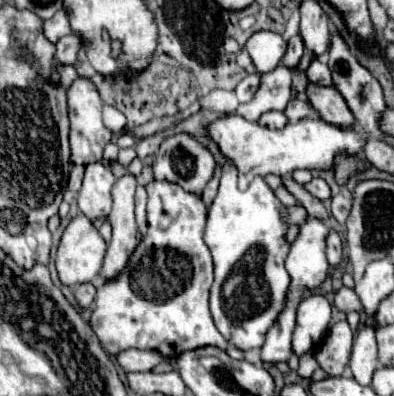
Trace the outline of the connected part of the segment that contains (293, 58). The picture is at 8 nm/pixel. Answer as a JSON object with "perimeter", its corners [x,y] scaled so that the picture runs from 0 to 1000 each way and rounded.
{"perimeter":[[[761,91],[736,96],[736,101],[731,101],[731,126],[726,126],[721,146],[716,146],[716,162],[746,182],[746,177],[756,172],[756,162],[761,162],[761,146],[766,146],[766,141],[772,141],[766,96],[761,96]]]}

